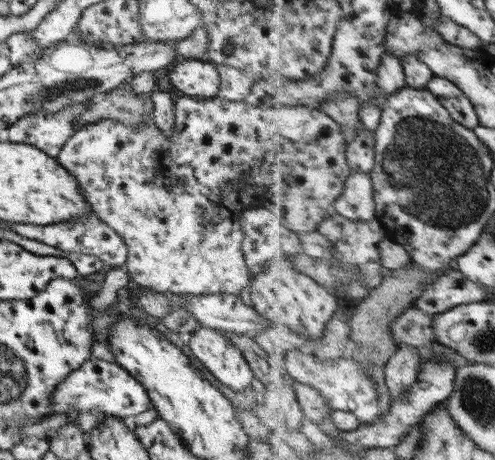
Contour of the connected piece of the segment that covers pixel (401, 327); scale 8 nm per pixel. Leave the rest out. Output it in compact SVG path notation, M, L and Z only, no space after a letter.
M414 306L408 308L392 324L391 333L395 342L405 342L420 349L438 343L434 330L436 314L428 314Z

